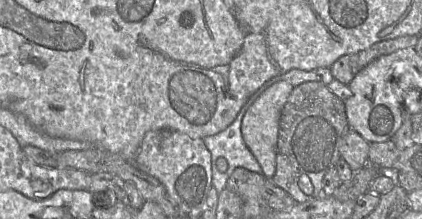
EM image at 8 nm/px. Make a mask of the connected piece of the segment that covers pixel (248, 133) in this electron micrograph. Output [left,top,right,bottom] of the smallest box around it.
[241,80,293,179]

